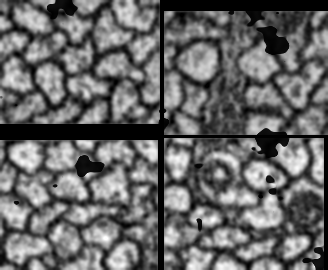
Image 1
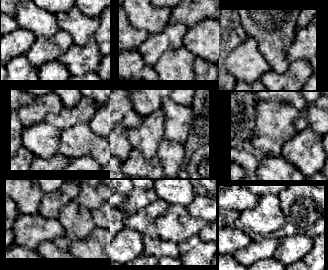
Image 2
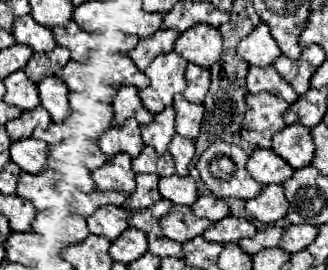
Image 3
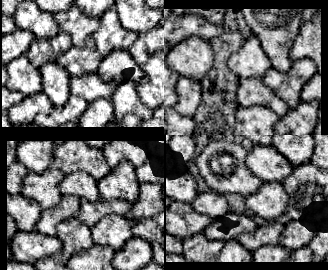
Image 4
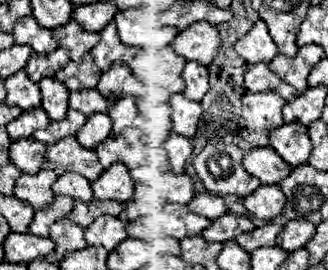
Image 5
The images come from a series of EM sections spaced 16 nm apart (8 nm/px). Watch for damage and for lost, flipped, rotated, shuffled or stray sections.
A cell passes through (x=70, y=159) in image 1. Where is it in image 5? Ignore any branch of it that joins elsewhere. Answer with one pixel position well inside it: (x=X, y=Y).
(x=67, y=156)

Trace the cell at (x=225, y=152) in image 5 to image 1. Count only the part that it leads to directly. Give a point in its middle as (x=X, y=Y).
(x=219, y=174)

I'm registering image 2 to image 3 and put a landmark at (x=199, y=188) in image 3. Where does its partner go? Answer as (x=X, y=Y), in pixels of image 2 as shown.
(x=195, y=188)

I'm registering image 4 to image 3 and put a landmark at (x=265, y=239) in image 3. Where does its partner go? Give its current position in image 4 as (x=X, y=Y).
(x=266, y=236)

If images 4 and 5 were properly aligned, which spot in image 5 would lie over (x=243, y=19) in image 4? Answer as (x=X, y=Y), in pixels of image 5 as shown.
(x=251, y=4)

